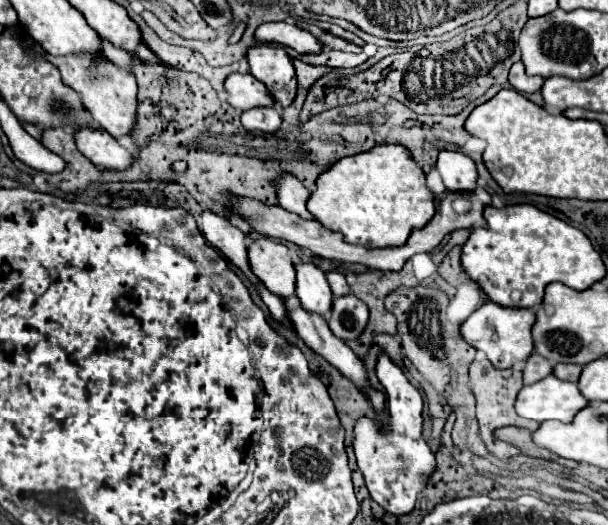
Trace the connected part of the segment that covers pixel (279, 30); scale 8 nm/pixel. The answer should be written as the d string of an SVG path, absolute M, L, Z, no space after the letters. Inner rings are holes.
M286 21L280 23L262 23L256 33L254 39L260 43L274 43L274 45L282 45L282 47L292 47L298 53L318 53L322 49L322 43L310 35L308 31L290 25Z

